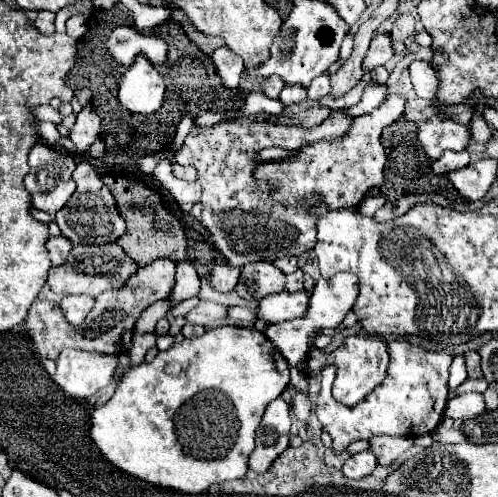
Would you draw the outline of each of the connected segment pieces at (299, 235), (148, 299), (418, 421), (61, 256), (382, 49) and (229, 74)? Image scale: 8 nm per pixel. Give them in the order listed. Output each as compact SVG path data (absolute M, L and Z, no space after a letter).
M337 110L337 114L315 128L285 126L265 120L263 114L249 114L229 124L223 122L211 128L193 128L189 132L175 156L175 162L197 168L199 184L203 186L201 222L211 232L213 242L229 264L243 266L255 260L301 256L315 246L315 218L305 214L315 200L303 200L303 204L297 204L295 208L275 204L269 198L269 188L265 184L255 184L253 180L253 156L267 146L297 150L319 140L343 138L351 128L351 122L353 116L349 116L345 110Z
M155 260L153 264L139 268L121 288L111 288L103 292L97 300L93 310L87 314L81 326L71 326L60 306L50 300L35 300L29 308L25 318L25 330L33 338L33 346L41 358L57 360L61 350L65 348L79 348L89 352L105 352L105 354L125 354L131 348L133 340L133 326L139 314L149 308L157 300L165 300L175 284L175 262L173 260Z
M389 340L387 350L391 356L387 378L363 404L357 406L343 406L339 404L333 394L333 378L335 368L325 368L321 372L321 392L317 398L317 418L325 432L333 438L333 452L345 452L347 446L353 440L369 440L377 434L389 434L389 436L421 436L429 434L437 428L437 424L443 418L445 406L447 406L447 376L449 376L449 364L451 356L443 352L429 352L417 346L411 340Z
M51 236L45 246L47 246L47 252L49 252L53 264L63 264L63 260L67 258L67 254L71 250L71 242L65 236Z
M377 32L369 52L365 56L365 66L367 68L375 68L375 66L385 66L393 56L393 48L391 48L391 36L389 32Z
M221 46L213 52L213 62L217 66L217 72L219 72L223 84L227 88L237 88L241 74L245 70L243 60L235 52L231 52L227 46Z

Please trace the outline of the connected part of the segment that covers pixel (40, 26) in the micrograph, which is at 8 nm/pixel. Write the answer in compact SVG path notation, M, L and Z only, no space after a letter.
M41 10L39 16L37 16L37 20L35 20L35 26L37 26L37 30L43 32L43 34L53 34L53 32L55 32L53 20L55 20L55 12Z

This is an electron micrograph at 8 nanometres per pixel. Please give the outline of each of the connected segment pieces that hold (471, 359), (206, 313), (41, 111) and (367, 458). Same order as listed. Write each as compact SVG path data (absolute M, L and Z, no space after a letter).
M467 352L465 354L465 362L467 362L467 372L469 378L481 378L481 358L477 352Z
M199 302L187 316L185 320L189 324L201 324L201 326L209 326L217 320L223 320L227 316L227 308L213 304L213 302Z
M35 106L35 108L31 108L31 114L33 114L37 120L51 120L51 122L55 122L55 124L61 122L59 112L53 110L51 106Z
M369 450L365 452L359 452L355 456L349 456L343 464L343 474L347 478L363 478L367 474L371 474L377 466L377 460L375 460L375 454L371 454Z

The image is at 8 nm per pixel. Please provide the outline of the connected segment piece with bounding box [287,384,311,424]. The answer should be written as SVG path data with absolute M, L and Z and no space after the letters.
M293 384L287 388L287 392L293 394L293 398L291 398L291 412L293 412L293 416L307 424L309 414L311 414L311 400L309 400L309 396L305 392L301 392L299 388L295 388Z

